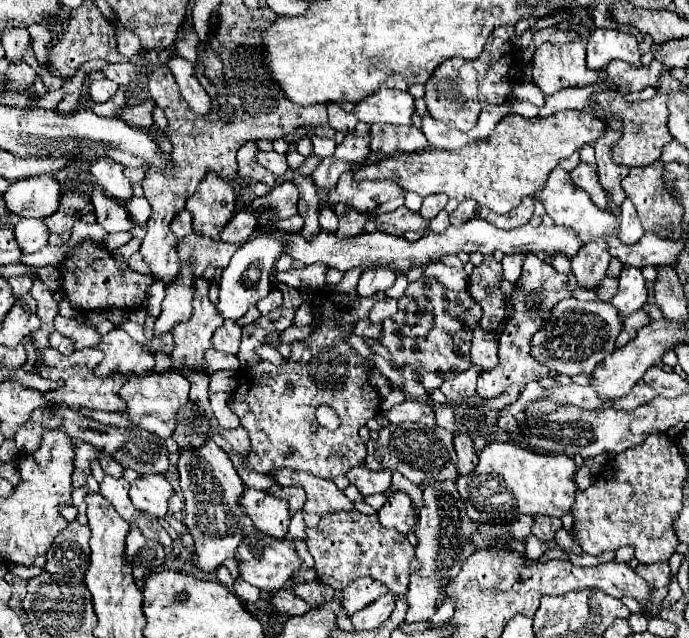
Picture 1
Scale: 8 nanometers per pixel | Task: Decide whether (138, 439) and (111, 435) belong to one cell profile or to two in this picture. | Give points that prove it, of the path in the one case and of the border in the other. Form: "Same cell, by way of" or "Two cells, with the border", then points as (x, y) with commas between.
Same cell, by way of (124, 438)

